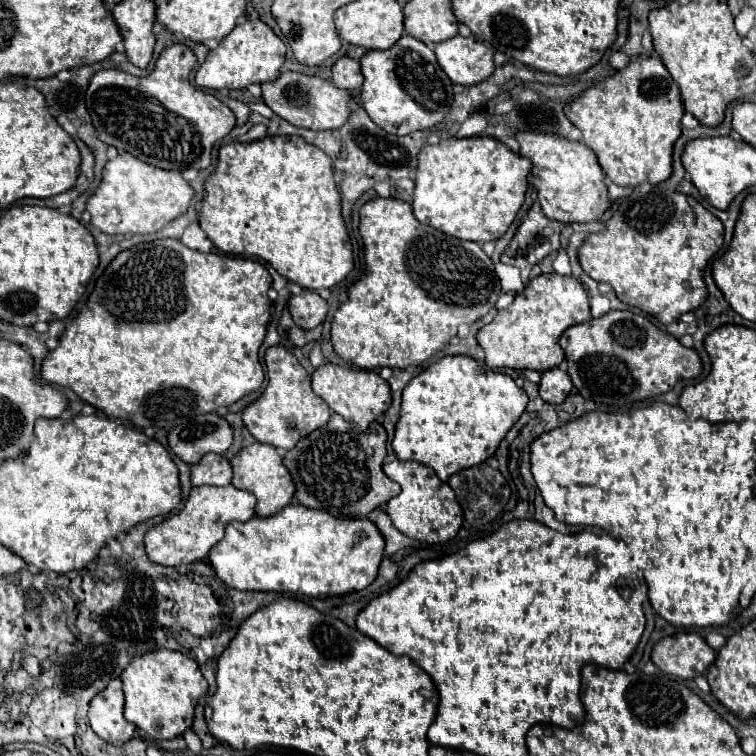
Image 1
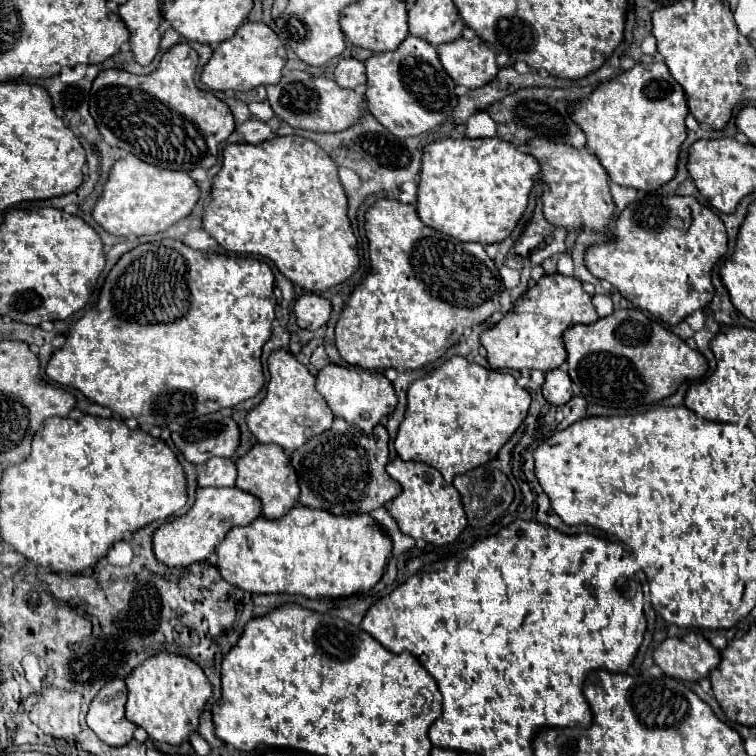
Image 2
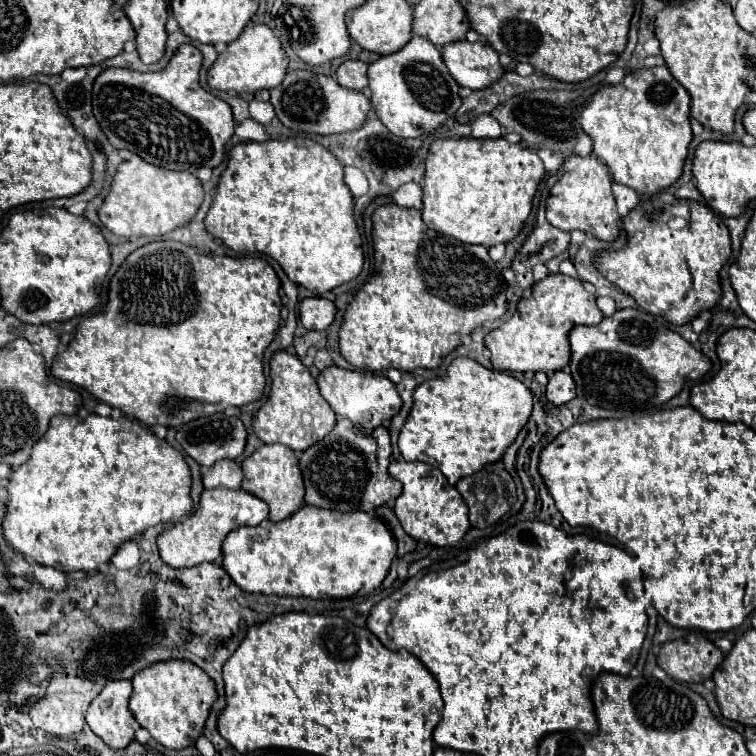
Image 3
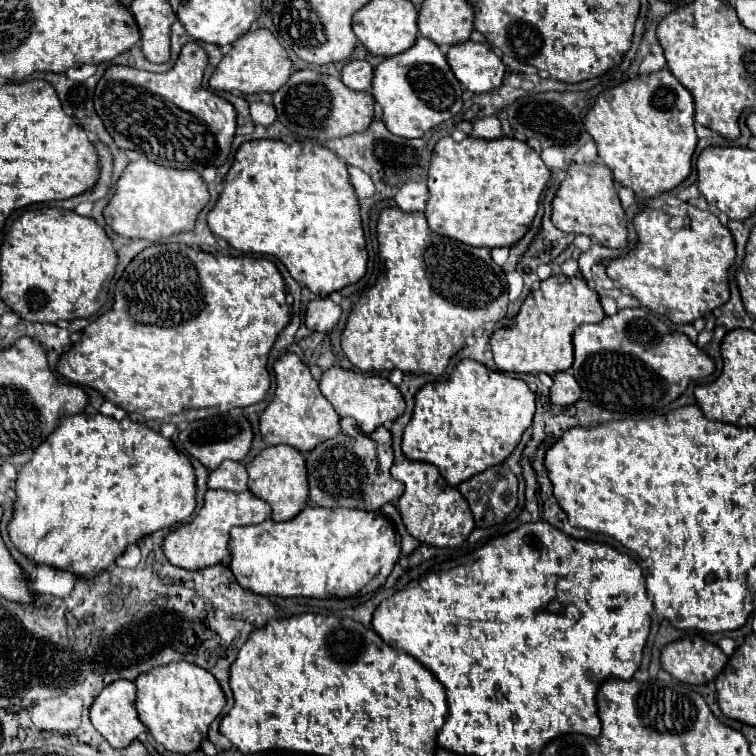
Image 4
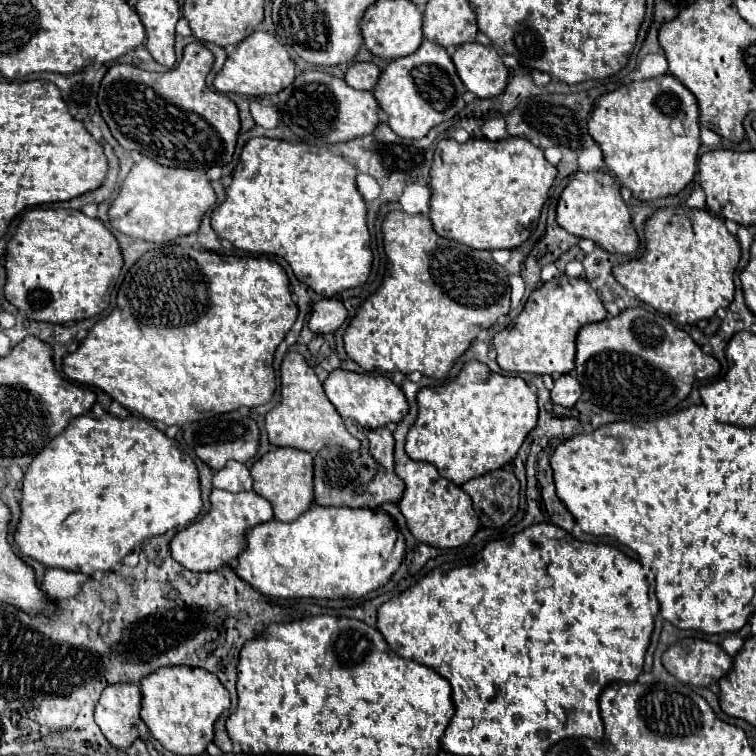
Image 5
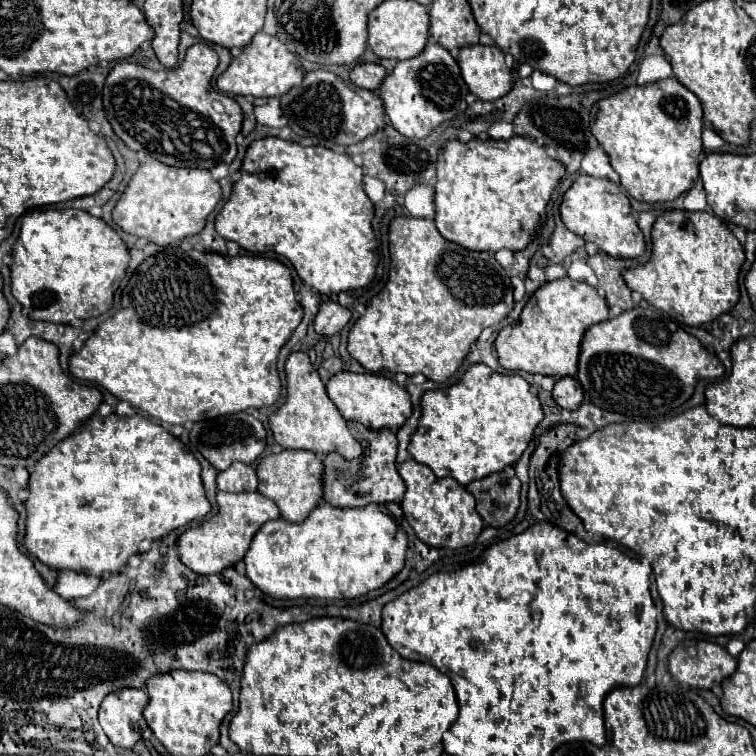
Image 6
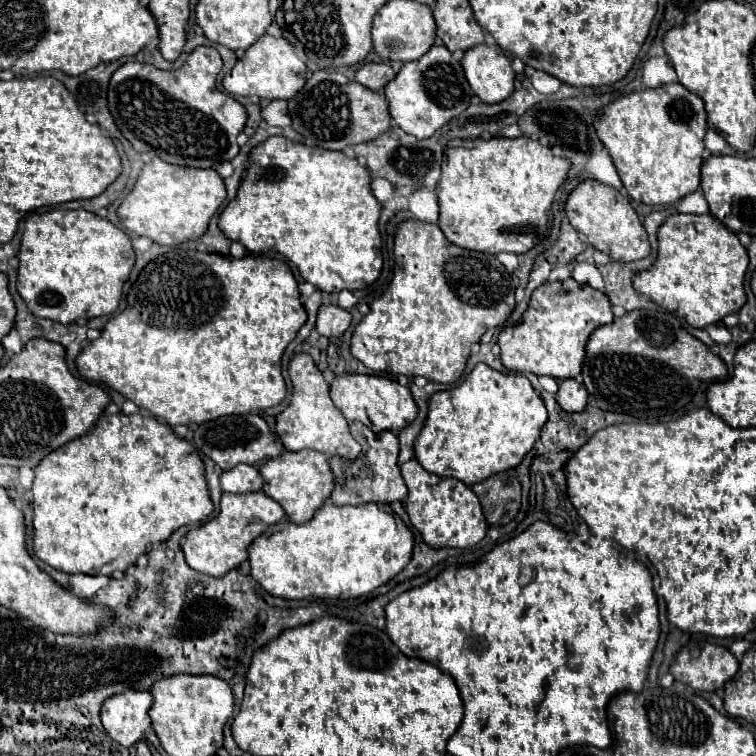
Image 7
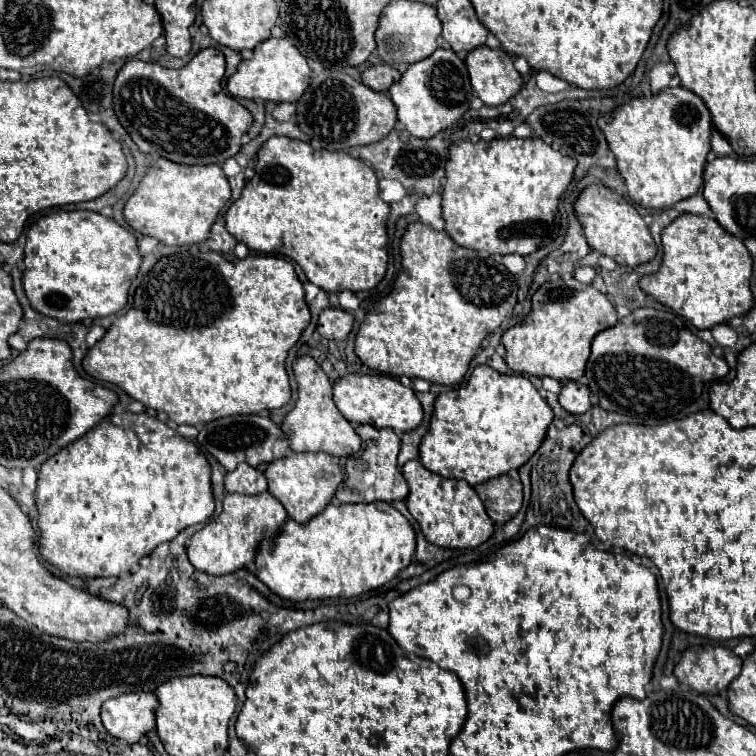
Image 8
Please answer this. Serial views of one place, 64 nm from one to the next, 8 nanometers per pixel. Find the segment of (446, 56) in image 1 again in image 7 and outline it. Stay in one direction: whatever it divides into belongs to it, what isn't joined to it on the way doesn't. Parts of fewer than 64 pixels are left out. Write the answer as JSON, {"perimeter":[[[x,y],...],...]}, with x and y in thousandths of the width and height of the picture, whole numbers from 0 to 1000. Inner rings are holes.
{"perimeter":[[[635,58],[616,66],[611,87],[622,116],[640,138],[659,138],[683,119],[683,95],[672,74],[661,71],[661,61]]]}

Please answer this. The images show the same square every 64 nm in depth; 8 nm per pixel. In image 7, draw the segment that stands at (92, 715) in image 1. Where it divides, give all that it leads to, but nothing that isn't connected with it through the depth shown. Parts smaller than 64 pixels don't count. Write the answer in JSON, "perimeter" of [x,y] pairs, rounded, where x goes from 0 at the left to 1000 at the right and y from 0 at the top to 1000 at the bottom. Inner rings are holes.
{"perimeter":[[[169,913],[138,926],[135,960],[140,963],[143,974],[161,987],[175,987],[188,979],[193,966],[201,963],[201,952],[196,947],[201,929],[198,915],[180,913]]]}

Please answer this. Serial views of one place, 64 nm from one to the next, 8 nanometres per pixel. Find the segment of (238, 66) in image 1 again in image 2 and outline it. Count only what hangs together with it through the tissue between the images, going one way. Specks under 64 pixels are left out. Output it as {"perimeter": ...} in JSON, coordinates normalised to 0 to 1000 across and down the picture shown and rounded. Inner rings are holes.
{"perimeter":[[[325,29],[317,40],[283,66],[280,77],[270,87],[267,108],[280,119],[317,119],[328,122],[339,114],[357,114],[370,108],[373,90],[378,85],[378,63],[362,40],[347,29]]]}

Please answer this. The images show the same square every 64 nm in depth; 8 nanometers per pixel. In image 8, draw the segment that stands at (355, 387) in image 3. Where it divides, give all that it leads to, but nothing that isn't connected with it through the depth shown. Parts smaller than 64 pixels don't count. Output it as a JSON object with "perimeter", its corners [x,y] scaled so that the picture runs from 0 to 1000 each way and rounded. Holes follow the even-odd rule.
{"perimeter":[[[460,495],[452,497],[442,508],[442,532],[447,542],[466,558],[466,561],[495,561],[500,566],[519,566],[526,574],[542,571],[556,563],[561,553],[558,534],[553,532],[545,513],[529,508],[529,503],[519,497],[479,497],[479,495]]]}

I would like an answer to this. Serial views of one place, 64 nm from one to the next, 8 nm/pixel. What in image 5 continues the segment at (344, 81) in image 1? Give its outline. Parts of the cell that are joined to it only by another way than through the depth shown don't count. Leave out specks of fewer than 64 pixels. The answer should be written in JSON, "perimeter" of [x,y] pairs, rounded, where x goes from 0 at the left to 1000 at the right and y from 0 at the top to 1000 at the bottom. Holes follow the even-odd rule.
{"perimeter":[[[474,82],[458,93],[455,106],[471,119],[495,119],[503,103],[503,90],[495,82]]]}

